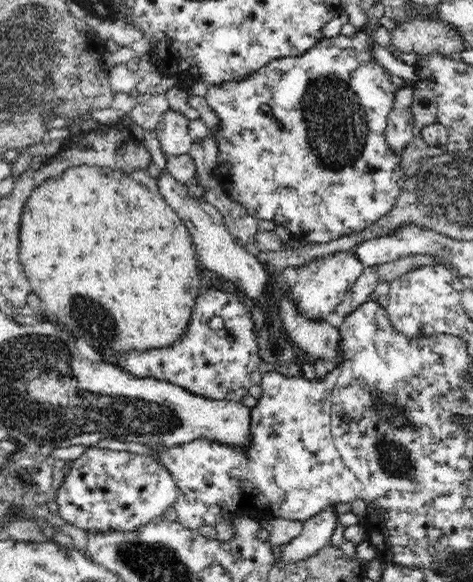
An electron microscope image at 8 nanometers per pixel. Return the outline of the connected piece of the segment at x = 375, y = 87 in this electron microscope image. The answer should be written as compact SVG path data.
M369 21L359 28L353 37L339 35L325 38L315 48L311 48L307 54L299 56L299 58L283 58L283 60L271 62L269 66L265 66L245 82L237 84L233 82L223 84L219 88L208 88L206 99L224 122L223 129L213 133L219 139L221 148L221 157L219 158L219 164L213 170L213 177L219 181L227 196L241 204L247 210L249 216L285 228L290 235L302 240L304 244L329 244L329 242L341 240L341 238L363 236L365 230L371 228L373 224L377 224L379 219L391 210L405 182L405 173L400 168L401 160L389 151L384 136L389 116L395 108L395 100L397 100L399 89L391 83L393 82L391 75L384 68L381 68L377 60L368 53L368 48L373 43L371 38L372 22Z

